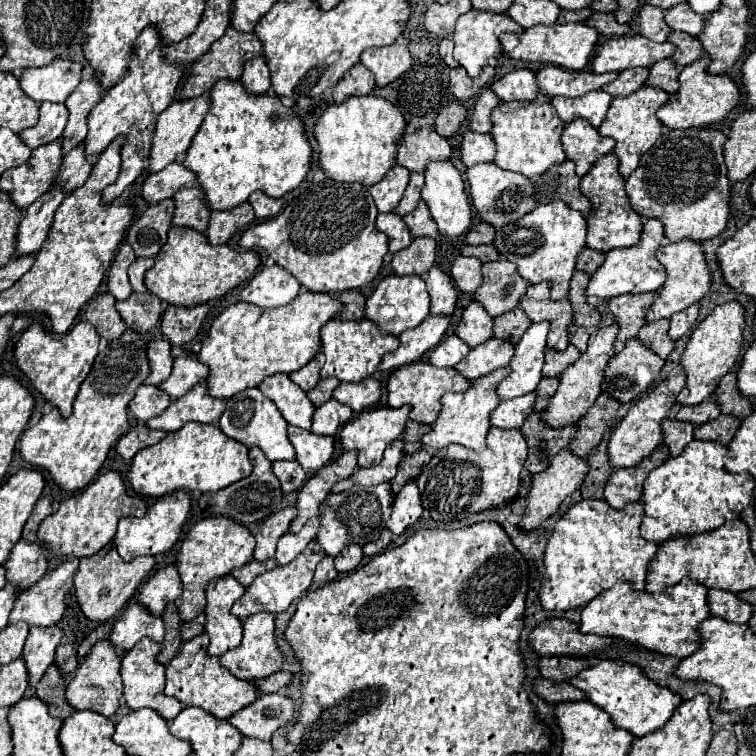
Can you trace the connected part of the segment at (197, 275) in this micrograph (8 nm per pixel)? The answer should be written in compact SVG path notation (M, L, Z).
M171 227L169 239L155 257L155 265L145 273L145 287L149 293L167 301L175 307L195 307L223 297L231 289L247 283L259 265L255 251L235 251L229 245L209 245L205 235L185 229Z

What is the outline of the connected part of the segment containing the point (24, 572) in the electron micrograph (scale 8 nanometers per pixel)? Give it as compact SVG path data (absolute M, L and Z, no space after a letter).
M21 539L9 553L3 567L7 583L17 585L19 591L27 591L47 571L47 547L41 547L41 543L25 543Z

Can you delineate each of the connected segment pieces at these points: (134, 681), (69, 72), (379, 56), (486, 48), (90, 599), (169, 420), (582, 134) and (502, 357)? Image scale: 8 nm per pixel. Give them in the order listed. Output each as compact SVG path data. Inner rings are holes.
M141 639L121 661L121 679L123 679L123 697L125 697L125 703L129 705L129 709L137 711L137 709L143 709L143 707L149 707L153 709L159 717L163 719L173 719L183 707L177 699L173 697L167 697L163 693L163 687L165 687L165 667L159 665L155 661L155 655L159 653L161 645L159 643L153 643L151 639Z
M55 59L45 67L25 69L19 77L19 85L33 101L53 101L65 103L65 99L75 91L81 81L81 63Z
M397 41L389 47L367 49L361 55L361 65L371 69L377 85L383 87L391 83L393 77L403 75L411 67L411 55L409 55L409 49Z
M471 9L469 13L465 13L465 15L461 15L461 17L457 19L455 33L453 33L453 41L455 41L453 57L455 57L455 61L467 71L469 77L477 77L477 75L481 73L481 69L487 65L487 61L489 61L493 55L499 55L499 53L501 53L499 35L505 33L505 31L521 33L523 29L521 29L513 19L509 19L507 15L491 13L491 11Z
M113 543L105 545L91 559L81 559L77 575L73 577L73 587L75 587L75 597L77 597L79 609L83 611L83 615L89 621L101 623L101 621L111 619L137 593L141 583L149 577L149 571L153 569L153 565L155 565L155 557L137 557L129 563L121 561Z
M197 383L197 387L187 391L183 397L171 401L161 415L149 419L145 425L149 429L173 433L173 431L179 431L189 421L217 423L217 419L221 417L221 411L225 409L225 403L227 403L225 399L209 397L205 383Z
M575 119L565 125L561 145L567 159L575 163L575 173L583 177L601 155L611 153L615 141L599 135L597 129L589 127L589 123L585 123L583 119Z
M489 339L477 347L473 347L461 363L457 363L453 369L463 375L465 379L479 379L499 367L507 367L509 359L513 357L513 345L505 343L501 339Z

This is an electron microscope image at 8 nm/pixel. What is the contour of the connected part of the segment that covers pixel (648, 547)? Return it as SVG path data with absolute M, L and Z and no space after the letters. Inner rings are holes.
M579 501L555 523L547 541L543 563L545 575L539 589L541 607L561 611L587 605L593 597L611 587L611 573L631 583L635 591L645 587L647 565L657 545L639 537L641 503L629 503L623 509L611 509L605 501Z

